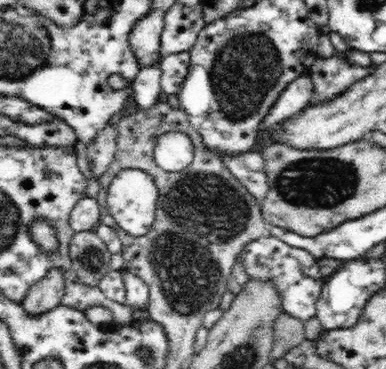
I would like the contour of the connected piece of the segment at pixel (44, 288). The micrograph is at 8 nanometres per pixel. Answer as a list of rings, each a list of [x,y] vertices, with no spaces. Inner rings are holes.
[[[50,271],[42,281],[38,281],[20,304],[26,314],[38,316],[59,307],[65,290],[65,275],[61,271]]]

